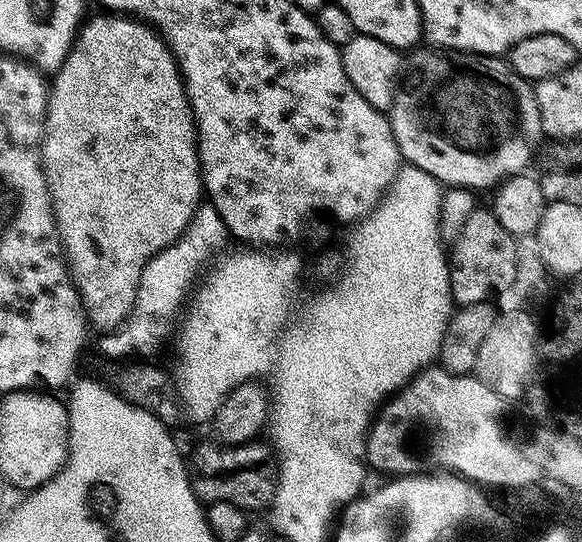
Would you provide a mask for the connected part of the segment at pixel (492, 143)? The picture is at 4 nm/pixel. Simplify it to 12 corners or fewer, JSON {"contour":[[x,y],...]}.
{"contour":[[415,49],[388,111],[399,155],[482,192],[544,138],[502,56]]}

